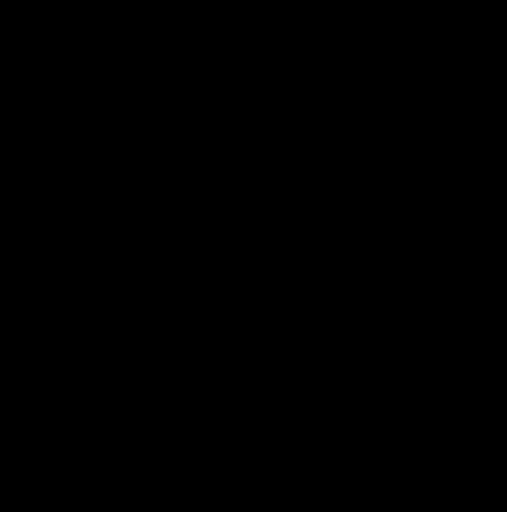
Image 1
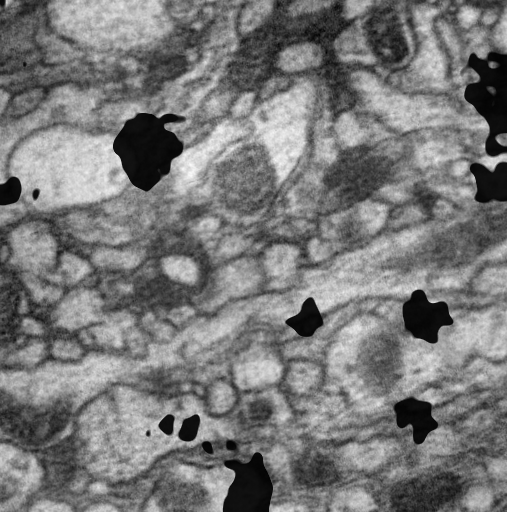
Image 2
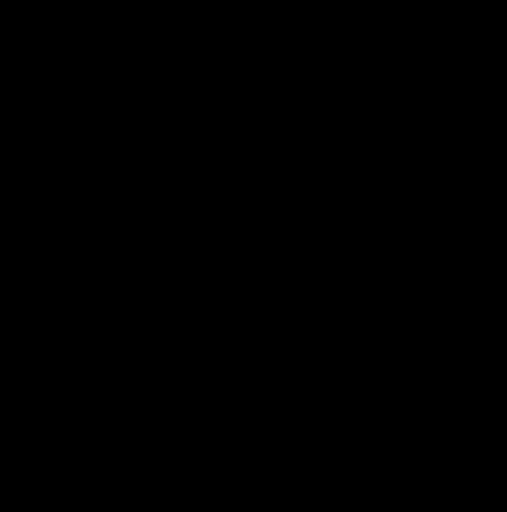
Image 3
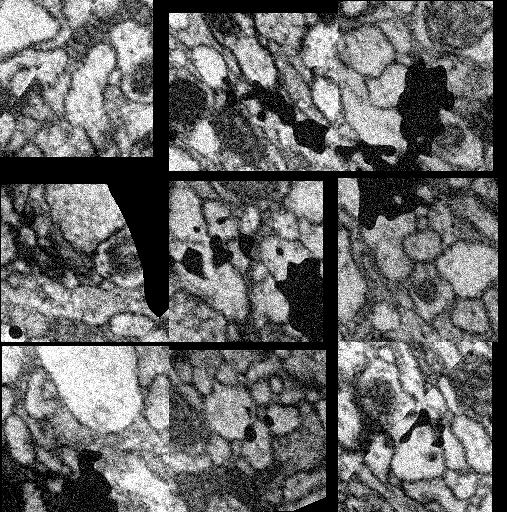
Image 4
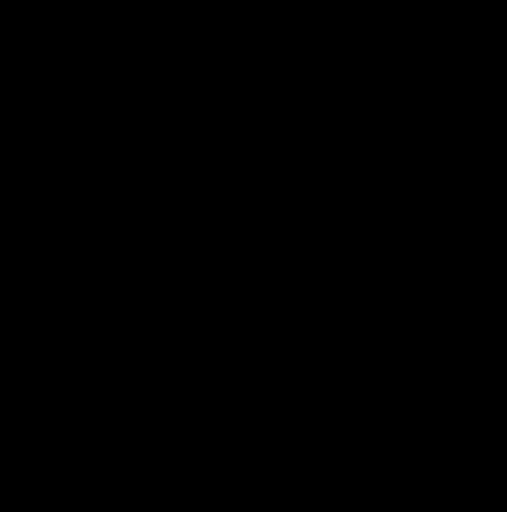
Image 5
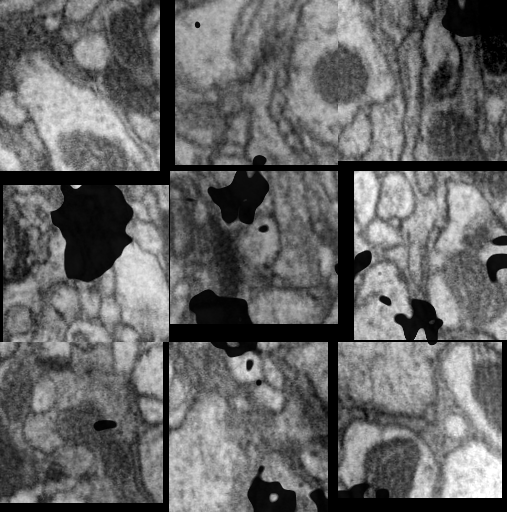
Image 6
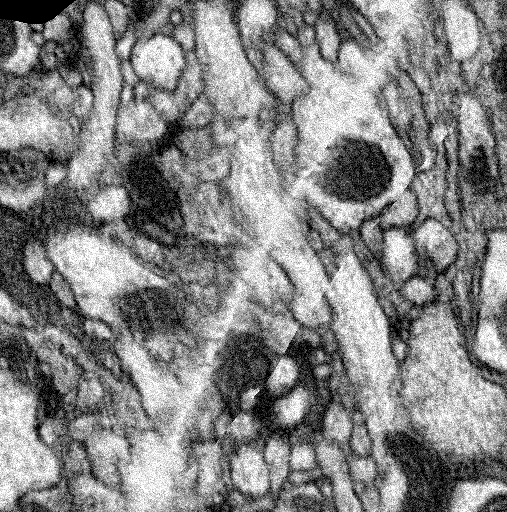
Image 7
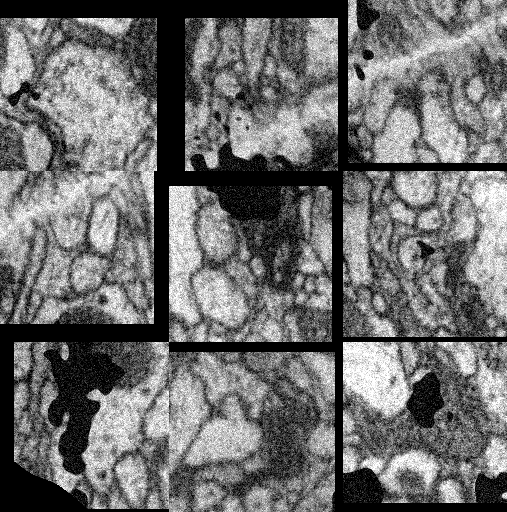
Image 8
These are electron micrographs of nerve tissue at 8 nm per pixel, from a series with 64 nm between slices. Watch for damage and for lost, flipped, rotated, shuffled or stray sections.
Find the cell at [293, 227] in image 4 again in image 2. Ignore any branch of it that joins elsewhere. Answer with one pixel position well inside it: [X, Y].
[37, 292]

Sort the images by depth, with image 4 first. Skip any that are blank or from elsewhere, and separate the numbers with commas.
4, 2, 7, 8, 6

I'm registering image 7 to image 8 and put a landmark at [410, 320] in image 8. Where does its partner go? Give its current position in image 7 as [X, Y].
[72, 327]

